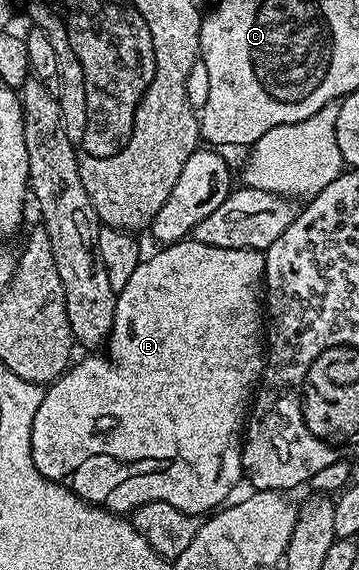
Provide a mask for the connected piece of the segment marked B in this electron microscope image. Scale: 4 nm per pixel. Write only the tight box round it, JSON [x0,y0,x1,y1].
[31,237,267,516]

